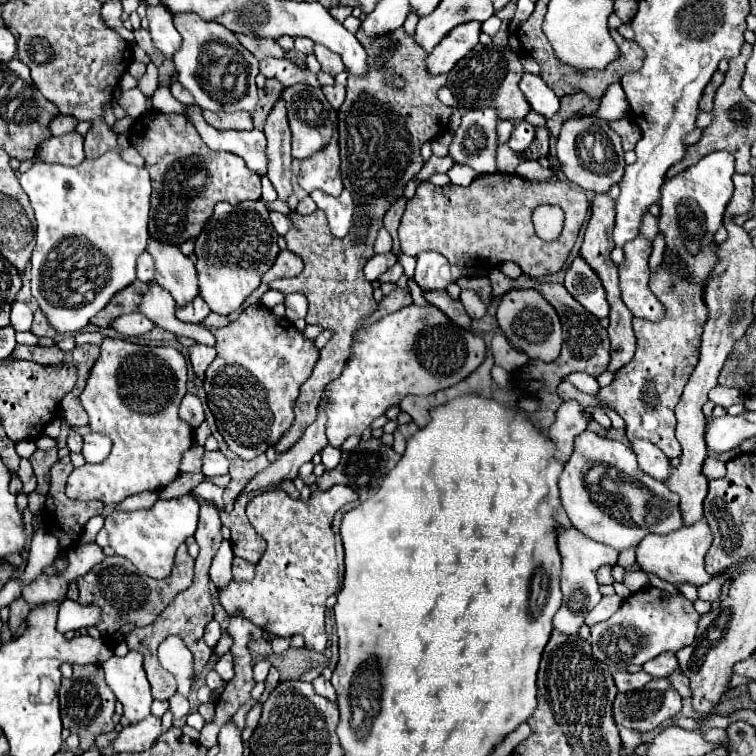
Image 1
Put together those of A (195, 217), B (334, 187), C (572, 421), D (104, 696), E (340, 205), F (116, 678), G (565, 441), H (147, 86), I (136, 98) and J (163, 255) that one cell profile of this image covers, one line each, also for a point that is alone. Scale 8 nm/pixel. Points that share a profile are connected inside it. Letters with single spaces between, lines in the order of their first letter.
A
B
C G
D
E
F
H
I
J

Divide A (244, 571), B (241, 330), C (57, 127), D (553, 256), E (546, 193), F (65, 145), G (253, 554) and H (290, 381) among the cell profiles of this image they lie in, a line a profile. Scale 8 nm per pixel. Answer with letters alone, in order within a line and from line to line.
A
B H
C
D E
F
G

